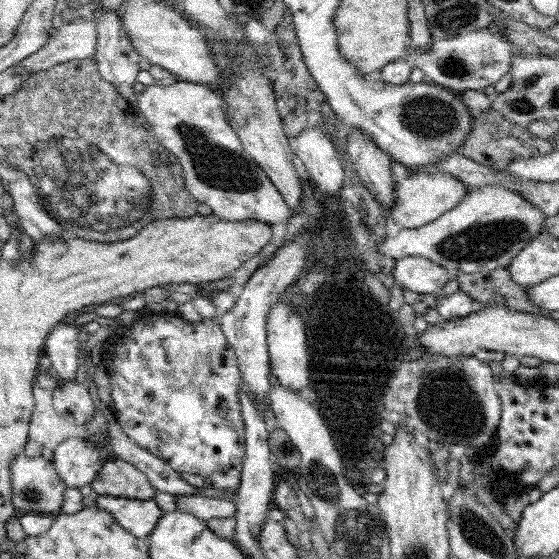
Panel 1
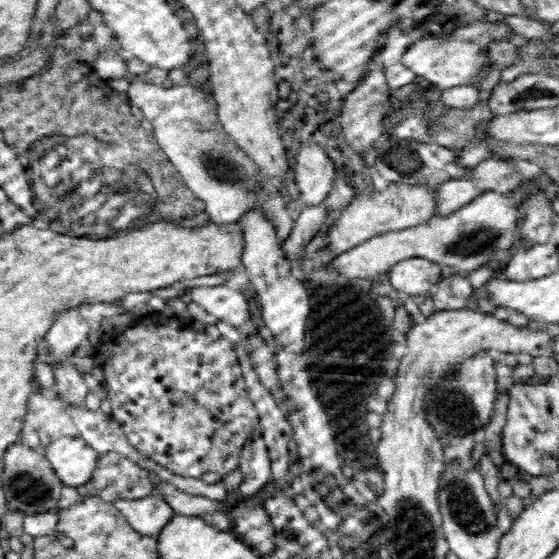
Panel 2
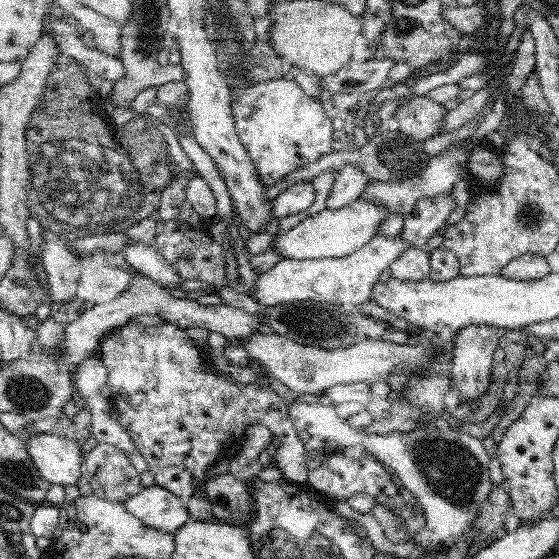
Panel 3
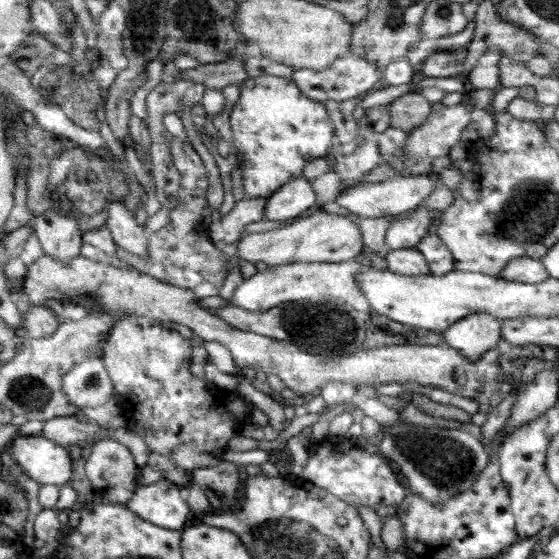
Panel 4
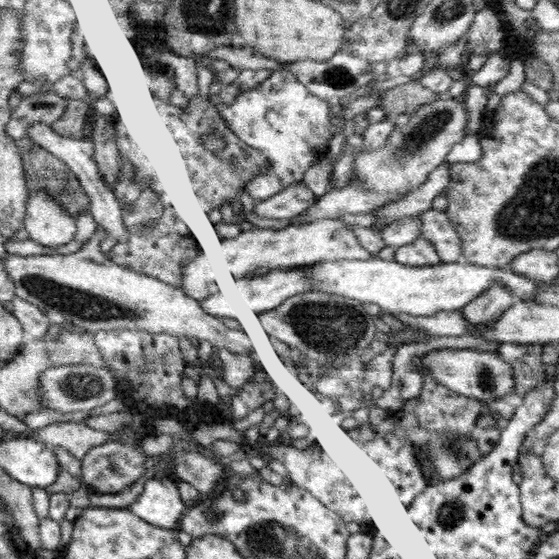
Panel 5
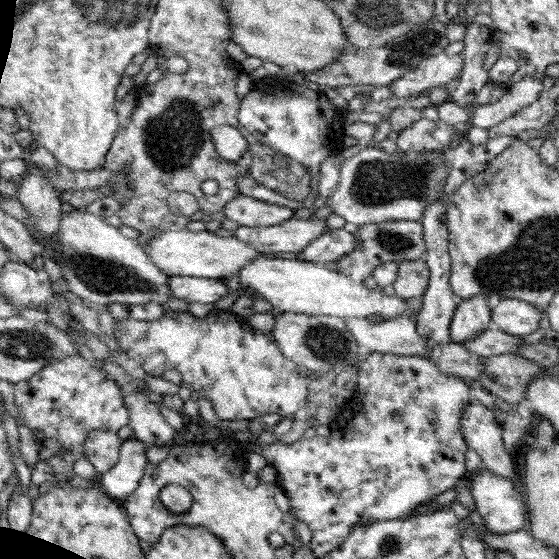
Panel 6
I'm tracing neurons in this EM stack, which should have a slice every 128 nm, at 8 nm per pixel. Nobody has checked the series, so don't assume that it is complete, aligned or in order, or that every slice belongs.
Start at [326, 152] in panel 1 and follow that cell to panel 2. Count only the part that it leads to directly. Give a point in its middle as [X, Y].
[315, 174]

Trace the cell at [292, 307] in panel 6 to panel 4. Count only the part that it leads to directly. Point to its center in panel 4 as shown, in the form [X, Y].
[435, 303]

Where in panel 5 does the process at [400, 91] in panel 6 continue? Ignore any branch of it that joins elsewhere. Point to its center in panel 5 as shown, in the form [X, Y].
[446, 19]

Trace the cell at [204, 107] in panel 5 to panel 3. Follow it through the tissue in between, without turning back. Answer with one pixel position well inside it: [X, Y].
[185, 242]

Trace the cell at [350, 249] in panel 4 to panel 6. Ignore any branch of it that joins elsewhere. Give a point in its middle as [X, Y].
[199, 254]

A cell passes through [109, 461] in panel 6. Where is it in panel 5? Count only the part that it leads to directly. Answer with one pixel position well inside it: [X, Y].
[110, 469]

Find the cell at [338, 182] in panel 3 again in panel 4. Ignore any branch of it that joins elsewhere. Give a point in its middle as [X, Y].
[351, 169]

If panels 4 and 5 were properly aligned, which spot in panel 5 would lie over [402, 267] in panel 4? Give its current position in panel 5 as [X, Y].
[411, 262]

